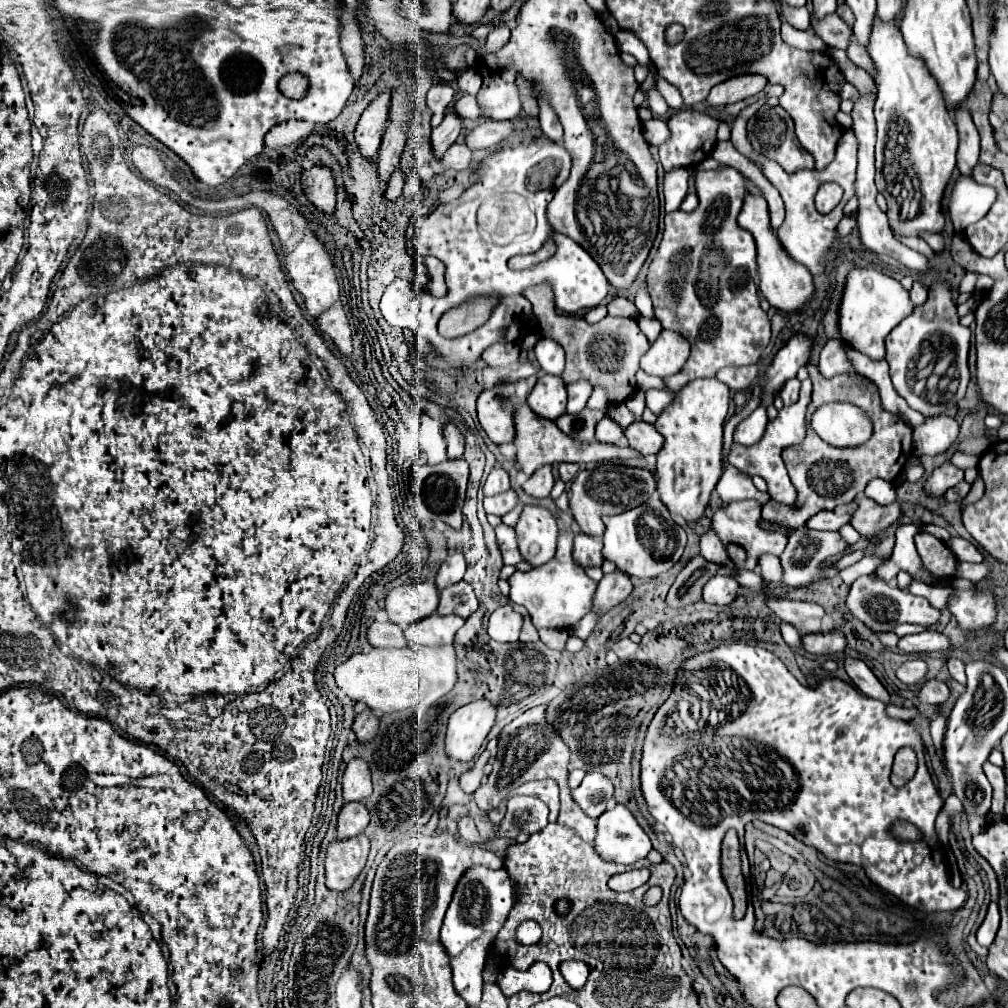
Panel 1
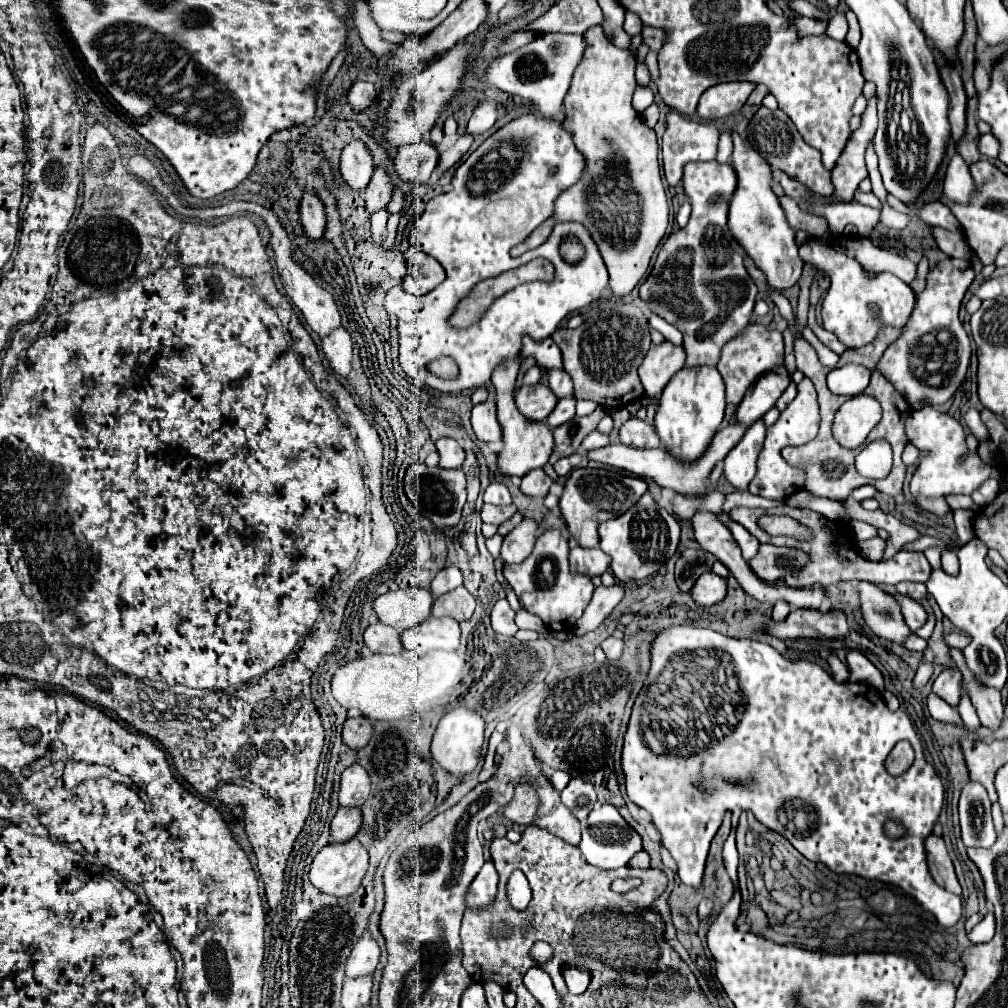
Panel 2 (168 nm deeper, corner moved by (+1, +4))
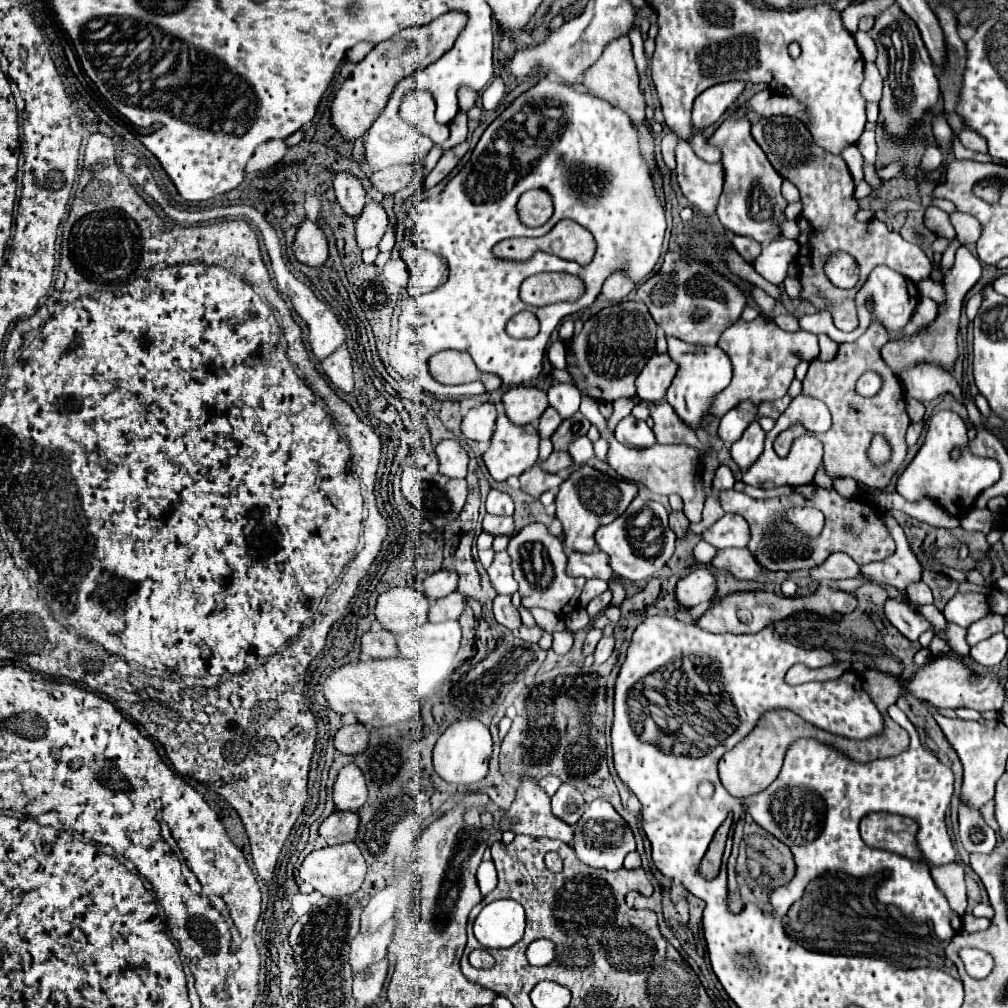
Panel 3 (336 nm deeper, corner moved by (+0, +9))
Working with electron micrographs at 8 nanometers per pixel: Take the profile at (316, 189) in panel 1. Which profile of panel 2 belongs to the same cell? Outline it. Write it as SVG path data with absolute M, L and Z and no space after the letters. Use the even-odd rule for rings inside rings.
M305 190L299 212L301 212L301 224L305 228L305 234L313 240L321 238L325 230L325 206L321 198L315 192Z

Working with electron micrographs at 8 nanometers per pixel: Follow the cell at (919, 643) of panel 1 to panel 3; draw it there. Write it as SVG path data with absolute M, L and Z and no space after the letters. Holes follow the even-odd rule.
M988 613L984 619L980 619L980 621L976 621L976 623L972 623L968 627L966 641L970 645L976 645L978 641L988 639L990 635L994 635L994 633L998 633L1002 629L1004 629L1004 617L1002 615L996 615L996 613Z

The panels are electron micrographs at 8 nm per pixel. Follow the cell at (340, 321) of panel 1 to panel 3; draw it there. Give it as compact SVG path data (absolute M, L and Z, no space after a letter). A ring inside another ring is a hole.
M342 345L336 353L332 353L328 359L322 361L322 369L326 377L344 393L354 391L354 379L352 379L352 361L346 345Z

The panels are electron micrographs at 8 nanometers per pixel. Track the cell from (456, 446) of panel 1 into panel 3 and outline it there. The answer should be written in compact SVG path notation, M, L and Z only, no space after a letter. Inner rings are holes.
M446 439L436 445L436 457L440 461L440 473L450 479L462 479L466 477L466 465L468 455L462 449L462 445L454 439Z

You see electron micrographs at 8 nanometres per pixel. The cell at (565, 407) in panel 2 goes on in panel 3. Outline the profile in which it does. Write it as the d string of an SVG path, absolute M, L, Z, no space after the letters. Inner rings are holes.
M548 407L548 409L542 413L542 417L538 419L538 435L540 435L540 437L550 437L550 435L558 429L560 423L562 423L560 415L558 415L552 407Z

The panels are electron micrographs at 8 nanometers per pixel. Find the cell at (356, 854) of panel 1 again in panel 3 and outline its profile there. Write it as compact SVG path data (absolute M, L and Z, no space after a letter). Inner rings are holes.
M354 843L334 845L334 847L324 847L324 849L312 851L300 865L300 877L306 883L310 883L316 891L320 891L324 897L332 897L332 899L356 893L364 881L364 875L366 875L366 863Z

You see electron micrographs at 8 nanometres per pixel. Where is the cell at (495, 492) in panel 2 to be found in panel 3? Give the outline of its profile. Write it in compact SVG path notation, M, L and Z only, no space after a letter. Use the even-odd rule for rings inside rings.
M490 491L488 497L486 497L486 511L490 515L512 515L514 513L514 503L506 493Z

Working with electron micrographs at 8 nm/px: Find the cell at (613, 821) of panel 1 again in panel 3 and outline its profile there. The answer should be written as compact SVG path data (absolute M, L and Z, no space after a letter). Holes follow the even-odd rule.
M602 799L592 801L586 807L584 815L574 825L574 839L570 845L572 845L574 853L578 855L578 861L586 863L588 867L598 867L598 869L606 869L606 871L622 869L624 857L636 849L634 835L632 835L630 827L626 825L626 821L616 813L616 809L608 801L602 801Z

